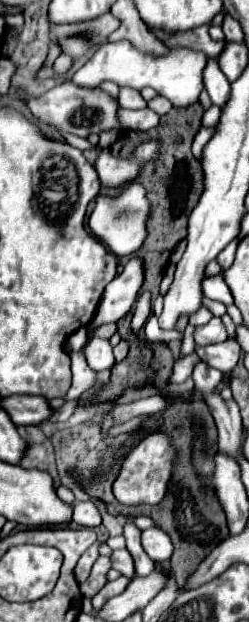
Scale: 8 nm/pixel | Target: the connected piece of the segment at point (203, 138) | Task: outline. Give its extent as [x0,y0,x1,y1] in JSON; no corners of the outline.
[192,126,216,160]

